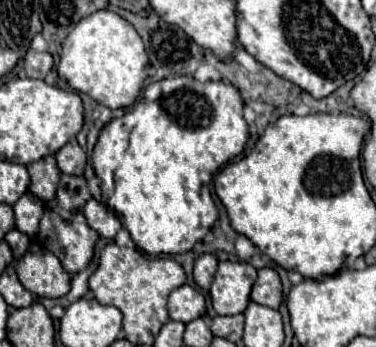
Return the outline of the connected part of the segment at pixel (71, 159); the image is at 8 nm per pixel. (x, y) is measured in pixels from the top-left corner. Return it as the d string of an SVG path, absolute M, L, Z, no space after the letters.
M74 139L74 141L70 141L70 145L64 145L56 153L56 163L58 163L60 173L64 173L64 175L82 175L84 167L86 167L86 153Z

